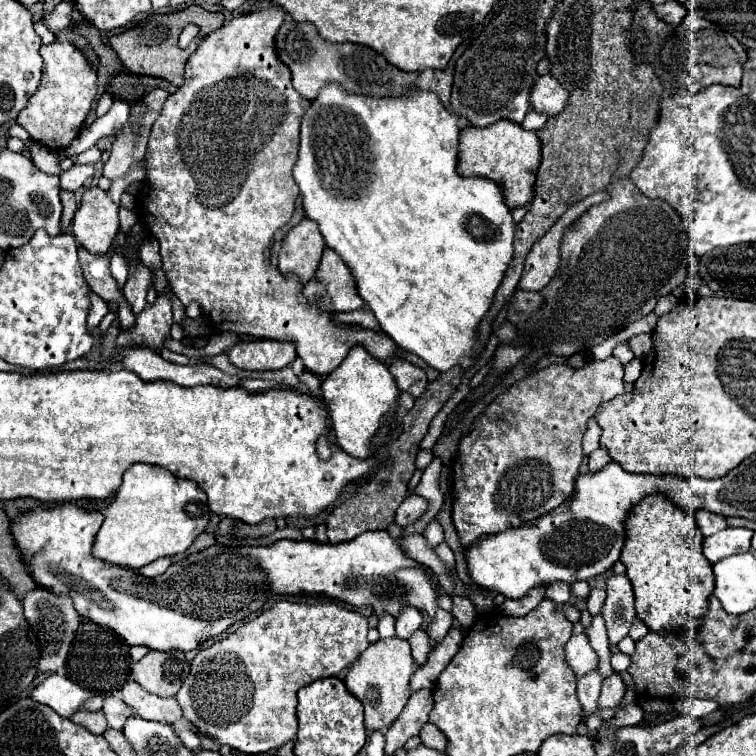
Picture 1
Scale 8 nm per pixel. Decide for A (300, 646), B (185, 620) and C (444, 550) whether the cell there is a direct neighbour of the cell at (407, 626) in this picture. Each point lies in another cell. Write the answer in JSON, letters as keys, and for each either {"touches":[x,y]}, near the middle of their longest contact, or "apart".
{"A":"apart","B":{"touches":[408,606]},"C":"apart"}

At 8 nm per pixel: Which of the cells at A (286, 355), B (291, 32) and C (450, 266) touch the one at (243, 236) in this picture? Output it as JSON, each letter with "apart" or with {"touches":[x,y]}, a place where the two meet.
{"A":{"touches":[280,340]},"B":{"touches":[287,65]},"C":{"touches":[298,150]}}

